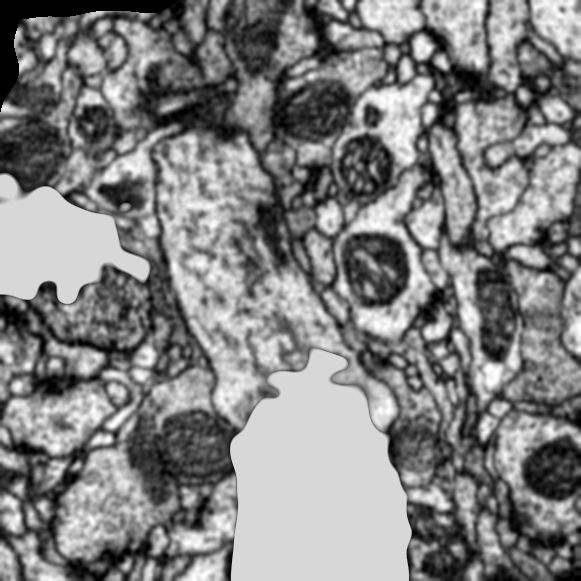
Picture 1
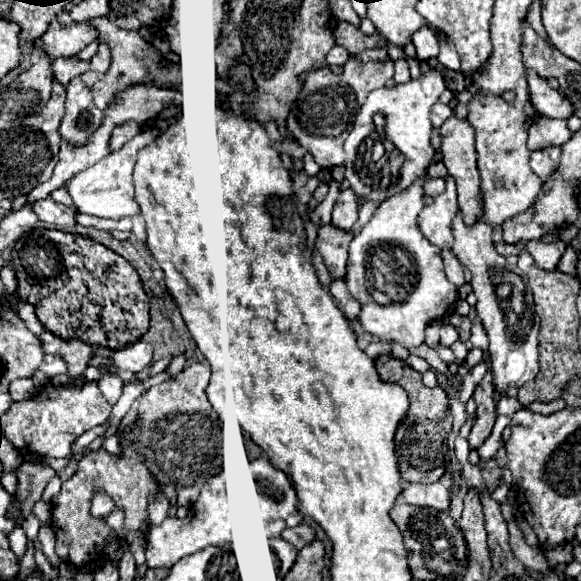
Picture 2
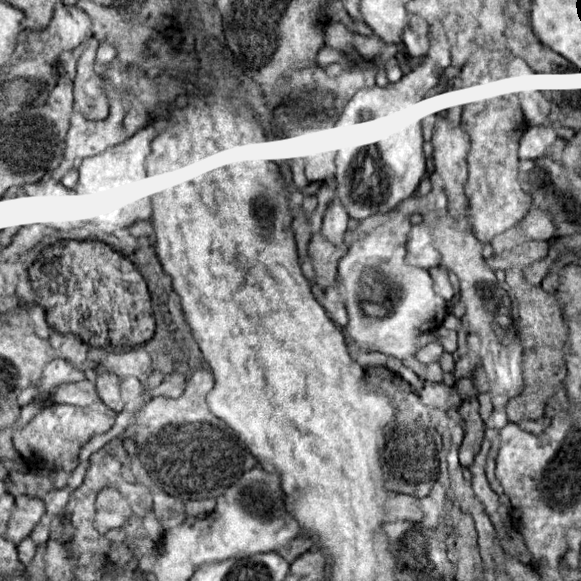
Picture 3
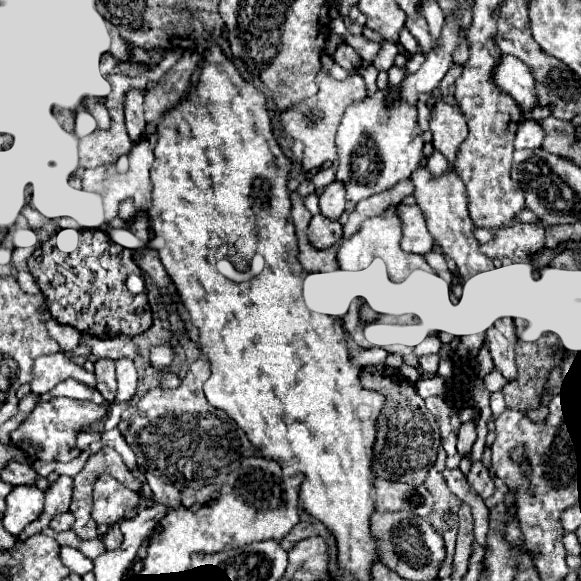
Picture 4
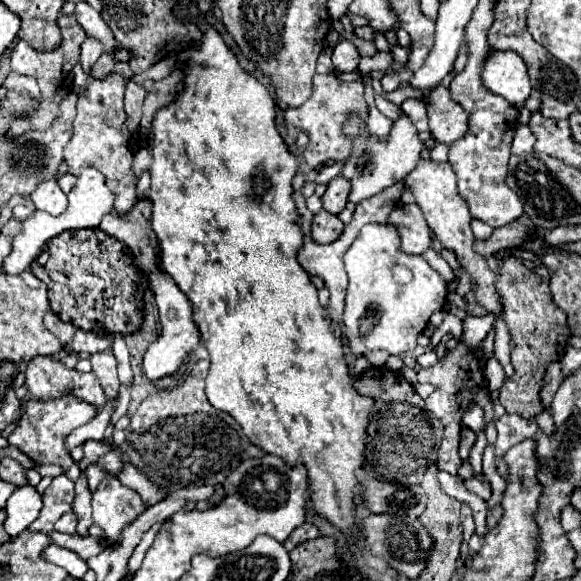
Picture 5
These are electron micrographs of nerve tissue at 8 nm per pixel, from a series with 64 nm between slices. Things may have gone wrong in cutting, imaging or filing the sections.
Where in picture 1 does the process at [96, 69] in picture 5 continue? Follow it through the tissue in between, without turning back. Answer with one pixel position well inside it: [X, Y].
[115, 55]

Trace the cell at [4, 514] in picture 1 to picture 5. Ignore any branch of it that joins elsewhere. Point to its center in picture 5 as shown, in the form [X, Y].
[0, 492]

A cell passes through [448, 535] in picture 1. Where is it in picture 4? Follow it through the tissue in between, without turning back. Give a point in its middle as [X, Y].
[407, 544]

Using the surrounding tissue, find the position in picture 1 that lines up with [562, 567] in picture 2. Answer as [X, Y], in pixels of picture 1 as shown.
[553, 568]

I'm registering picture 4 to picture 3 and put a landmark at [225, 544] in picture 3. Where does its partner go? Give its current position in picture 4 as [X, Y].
[222, 531]

